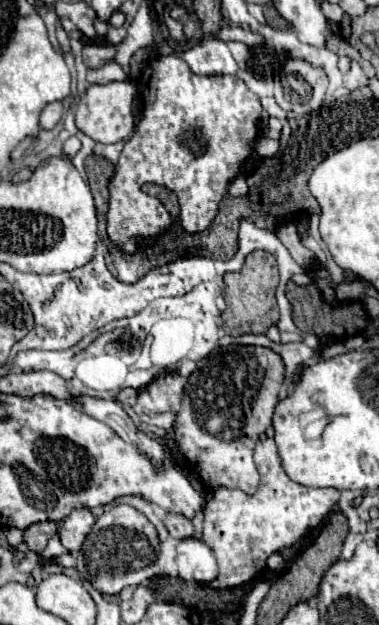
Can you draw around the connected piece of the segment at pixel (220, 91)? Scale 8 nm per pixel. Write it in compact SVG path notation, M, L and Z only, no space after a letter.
M174 54L152 60L142 72L138 86L144 100L142 120L134 128L134 136L124 144L112 182L108 182L110 210L106 232L108 238L126 252L134 252L140 246L138 238L152 238L162 234L172 220L157 198L142 191L144 182L154 182L176 192L180 200L180 222L186 232L202 232L212 224L222 196L228 192L232 178L240 172L240 164L254 151L262 112L258 96L250 92L240 78L198 76L190 72L188 64Z

